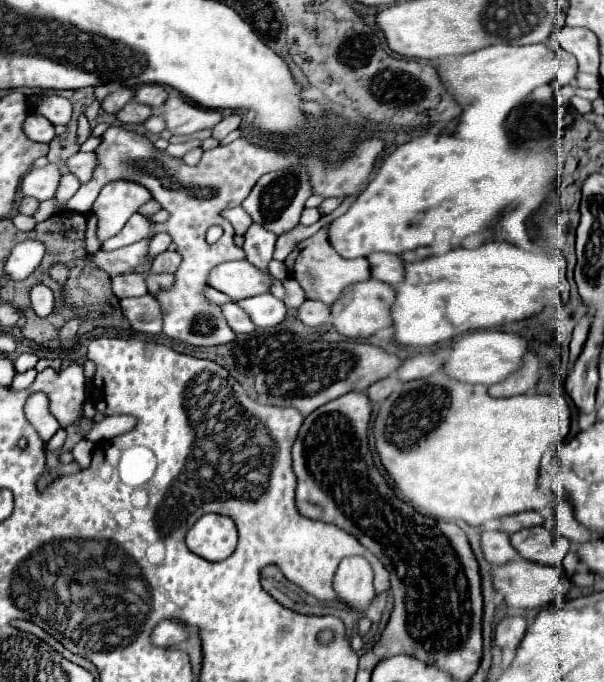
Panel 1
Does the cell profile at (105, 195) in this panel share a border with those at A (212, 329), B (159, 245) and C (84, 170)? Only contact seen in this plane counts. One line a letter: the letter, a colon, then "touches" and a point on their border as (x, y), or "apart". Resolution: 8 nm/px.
A: touches (131, 181)
B: apart
C: apart

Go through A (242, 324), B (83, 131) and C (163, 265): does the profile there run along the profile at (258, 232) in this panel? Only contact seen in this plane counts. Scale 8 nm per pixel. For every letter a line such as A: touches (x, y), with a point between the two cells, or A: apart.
A: apart
B: apart
C: apart

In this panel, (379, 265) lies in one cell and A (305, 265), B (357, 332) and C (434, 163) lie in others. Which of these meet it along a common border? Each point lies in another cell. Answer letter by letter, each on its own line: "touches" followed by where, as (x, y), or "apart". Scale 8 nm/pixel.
A: touches (369, 267)
B: touches (381, 281)
C: touches (383, 252)

